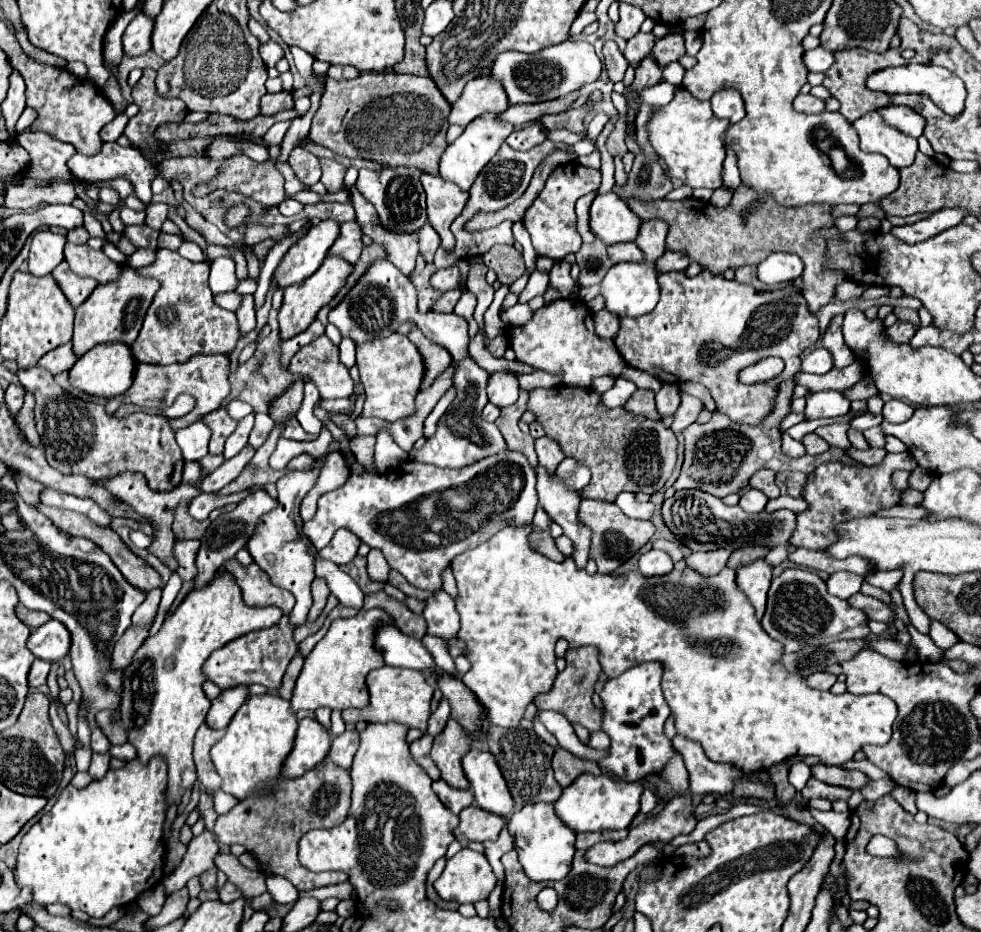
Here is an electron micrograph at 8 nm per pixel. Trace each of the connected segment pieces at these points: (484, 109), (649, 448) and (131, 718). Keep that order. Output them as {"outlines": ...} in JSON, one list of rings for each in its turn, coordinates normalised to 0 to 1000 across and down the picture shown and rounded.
{"outlines":[[[[495,80],[491,85],[479,87],[473,93],[469,106],[461,111],[457,132],[475,136],[489,123],[495,123],[495,121],[510,123],[512,119],[516,119],[516,115],[518,115],[518,106],[512,91],[502,87],[499,80]]],[[[563,415],[563,417],[544,417],[540,420],[538,428],[538,441],[546,445],[546,452],[555,458],[557,469],[565,471],[575,488],[583,488],[585,492],[591,492],[591,497],[599,499],[603,505],[603,516],[595,525],[593,533],[599,535],[612,535],[612,538],[626,538],[632,527],[654,527],[665,531],[667,527],[675,525],[675,520],[685,510],[685,503],[689,499],[689,467],[677,458],[675,452],[659,450],[654,445],[646,445],[638,439],[618,439],[612,432],[612,426],[606,417],[591,417],[591,415]]],[[[228,611],[220,613],[214,626],[210,626],[206,632],[194,634],[188,645],[179,651],[179,656],[167,664],[163,671],[163,677],[149,683],[139,703],[135,705],[135,711],[126,718],[124,726],[124,756],[122,756],[122,776],[128,780],[130,786],[130,797],[135,797],[141,806],[141,817],[151,819],[155,812],[163,810],[171,819],[171,847],[169,847],[169,862],[171,864],[181,864],[188,849],[196,847],[200,840],[200,823],[196,817],[196,793],[202,784],[202,780],[208,776],[210,765],[214,761],[214,752],[210,750],[206,741],[206,714],[208,709],[224,694],[234,690],[236,686],[251,681],[255,677],[263,675],[273,675],[279,668],[287,664],[290,658],[283,656],[283,651],[267,651],[267,653],[257,653],[247,647],[245,641],[245,630],[241,621]]]]}

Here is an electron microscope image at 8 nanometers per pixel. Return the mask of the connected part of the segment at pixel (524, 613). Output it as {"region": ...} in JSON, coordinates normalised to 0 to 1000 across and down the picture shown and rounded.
{"region":[[[544,563],[538,565],[514,565],[510,568],[504,576],[499,576],[497,580],[493,580],[491,585],[469,593],[463,602],[461,602],[461,613],[465,619],[465,628],[467,628],[467,641],[465,641],[465,653],[469,658],[469,677],[465,679],[467,686],[471,686],[475,690],[475,707],[479,709],[479,720],[471,724],[473,735],[487,748],[487,752],[495,759],[497,763],[497,776],[502,778],[510,778],[510,780],[528,780],[530,771],[536,763],[536,756],[542,754],[544,746],[548,744],[557,744],[567,724],[569,718],[565,716],[565,692],[571,683],[575,683],[581,694],[593,694],[593,692],[606,692],[612,696],[614,701],[614,718],[616,722],[626,729],[630,724],[634,724],[640,716],[646,716],[650,711],[659,711],[659,709],[675,709],[677,711],[677,724],[675,724],[675,741],[677,741],[677,750],[683,756],[685,769],[687,769],[687,778],[689,778],[689,786],[697,789],[705,795],[712,795],[720,810],[726,817],[732,819],[744,819],[754,823],[756,827],[777,827],[783,825],[807,810],[830,810],[836,812],[840,821],[860,821],[862,817],[869,817],[871,810],[881,802],[881,799],[901,799],[907,793],[907,784],[909,784],[909,776],[915,767],[915,759],[909,750],[897,746],[897,744],[887,744],[887,746],[869,746],[869,744],[858,744],[858,746],[848,746],[846,741],[832,741],[826,739],[822,735],[820,726],[813,724],[805,724],[797,718],[797,714],[793,711],[795,703],[799,701],[797,692],[789,686],[783,683],[783,679],[777,675],[777,671],[771,666],[769,653],[762,647],[762,643],[750,632],[748,619],[750,615],[746,611],[736,611],[732,617],[728,619],[716,619],[705,611],[697,611],[693,613],[685,613],[681,617],[675,619],[654,619],[652,613],[642,613],[640,617],[614,617],[608,615],[606,619],[599,617],[595,611],[587,611],[585,602],[582,598],[577,599],[577,602],[567,604],[555,595],[550,595],[542,585],[540,585],[540,572],[544,570]]]}

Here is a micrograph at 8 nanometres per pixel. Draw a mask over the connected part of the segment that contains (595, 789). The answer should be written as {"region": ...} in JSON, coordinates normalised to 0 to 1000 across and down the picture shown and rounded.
{"region":[[[591,832],[583,842],[579,842],[571,857],[565,862],[565,870],[571,877],[571,881],[581,887],[587,894],[597,892],[614,892],[614,889],[638,889],[644,881],[644,877],[650,872],[650,862],[654,853],[652,840],[630,840],[616,832]]]}

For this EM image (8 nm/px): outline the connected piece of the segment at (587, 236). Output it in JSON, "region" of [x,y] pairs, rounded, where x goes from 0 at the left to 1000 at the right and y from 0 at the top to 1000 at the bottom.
{"region":[[[608,207],[595,209],[595,211],[587,218],[587,231],[589,231],[589,239],[587,239],[587,241],[589,241],[589,246],[591,246],[591,252],[593,252],[595,261],[603,259],[603,250],[599,248],[599,246],[601,246],[601,244],[599,244],[599,224],[601,224],[601,218],[603,218],[606,209],[608,209]]]}

